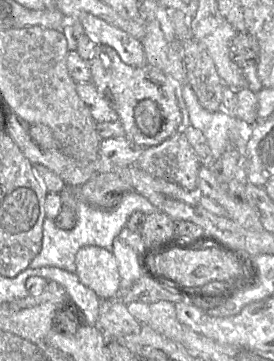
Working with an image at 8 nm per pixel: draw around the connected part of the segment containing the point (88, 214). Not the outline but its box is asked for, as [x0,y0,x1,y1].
[29,187,158,273]

